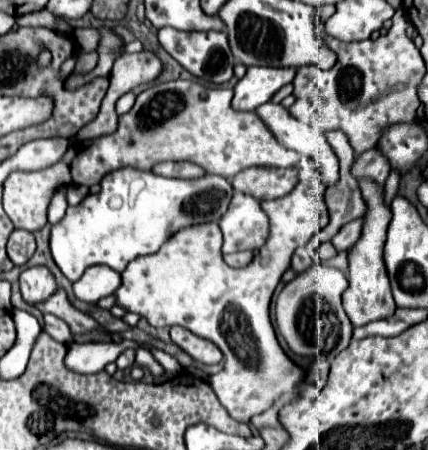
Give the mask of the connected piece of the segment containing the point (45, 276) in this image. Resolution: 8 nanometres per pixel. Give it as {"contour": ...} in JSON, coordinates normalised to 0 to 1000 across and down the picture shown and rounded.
{"contour":[[[65,593],[47,611],[51,660],[75,682],[117,664],[117,656],[126,656],[126,642],[136,642],[136,633],[107,593]]]}

